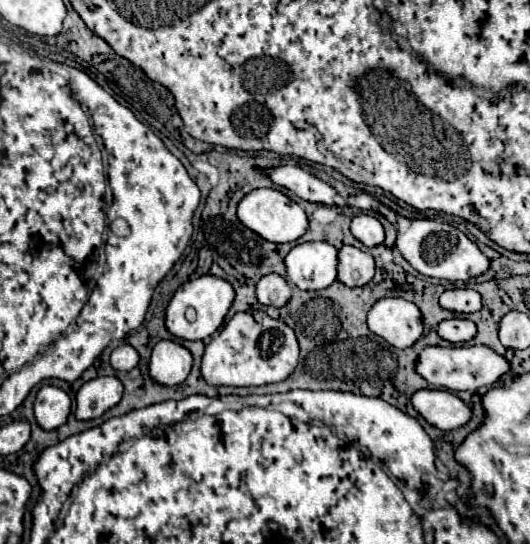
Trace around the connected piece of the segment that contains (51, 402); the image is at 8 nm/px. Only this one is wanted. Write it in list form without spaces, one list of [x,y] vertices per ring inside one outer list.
[[[43,385],[35,397],[35,419],[41,429],[51,431],[67,421],[71,411],[71,397],[53,385]]]

